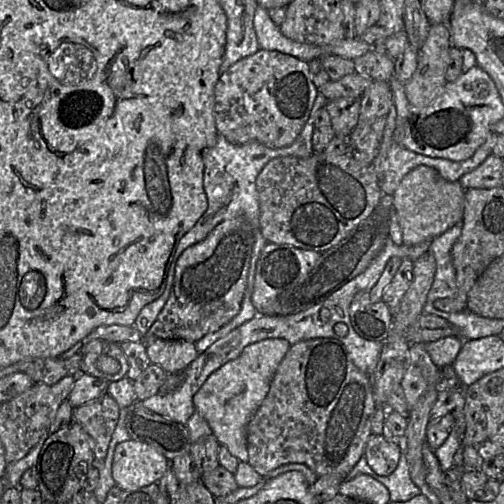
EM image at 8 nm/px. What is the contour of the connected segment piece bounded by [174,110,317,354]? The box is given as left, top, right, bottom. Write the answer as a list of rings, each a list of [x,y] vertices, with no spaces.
[[[312,110],[307,123],[303,127],[297,139],[292,144],[285,147],[269,148],[257,142],[251,142],[243,145],[236,145],[228,142],[223,136],[219,136],[216,144],[211,148],[205,149],[203,152],[203,164],[204,164],[203,187],[207,196],[208,206],[211,203],[211,206],[209,209],[207,209],[206,214],[210,214],[214,209],[217,209],[218,207],[222,206],[219,200],[219,196],[222,196],[222,198],[226,199],[226,207],[213,217],[209,218],[203,227],[197,228],[193,232],[189,230],[179,240],[174,254],[174,261],[176,262],[178,255],[185,247],[193,245],[198,241],[203,241],[206,238],[204,236],[212,228],[217,226],[220,223],[220,221],[231,217],[243,217],[253,227],[254,245],[251,253],[247,287],[245,290],[244,298],[239,313],[227,324],[222,326],[220,329],[208,333],[200,340],[194,343],[195,348],[199,354],[203,353],[214,342],[216,342],[220,338],[223,338],[235,328],[251,320],[256,315],[260,315],[257,313],[257,310],[253,306],[251,296],[254,288],[256,263],[258,261],[258,258],[260,256],[263,247],[267,243],[267,240],[263,236],[260,228],[260,203],[256,187],[256,179],[261,170],[263,169],[263,167],[270,160],[274,158],[287,157],[287,156],[307,158],[314,153],[312,148],[312,135],[315,129],[314,121],[316,116],[317,112],[313,113]]]

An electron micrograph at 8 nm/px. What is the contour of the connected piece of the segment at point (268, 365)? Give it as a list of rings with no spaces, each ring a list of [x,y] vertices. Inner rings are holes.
[[[269,338],[246,346],[242,353],[215,370],[193,396],[195,412],[209,424],[221,446],[240,462],[248,462],[247,426],[267,396],[273,376],[291,344]]]

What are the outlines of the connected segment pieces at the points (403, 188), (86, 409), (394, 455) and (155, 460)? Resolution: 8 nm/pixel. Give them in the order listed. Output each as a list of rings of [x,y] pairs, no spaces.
[[[419,166],[406,174],[391,195],[391,201],[402,233],[404,246],[429,243],[460,224],[464,214],[466,190],[459,182],[450,182],[431,167]]]
[[[109,395],[73,408],[72,422],[81,425],[93,441],[94,463],[101,469],[107,455],[113,432],[116,428],[121,408]]]
[[[371,434],[363,457],[372,470],[380,476],[394,472],[402,456],[402,448],[382,435]]]
[[[130,439],[115,448],[112,476],[123,491],[158,483],[168,470],[170,461],[146,443]]]

